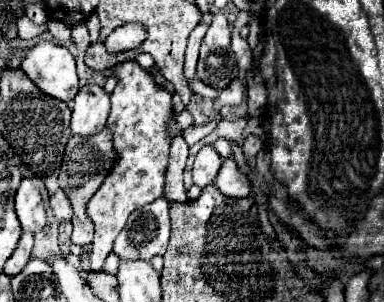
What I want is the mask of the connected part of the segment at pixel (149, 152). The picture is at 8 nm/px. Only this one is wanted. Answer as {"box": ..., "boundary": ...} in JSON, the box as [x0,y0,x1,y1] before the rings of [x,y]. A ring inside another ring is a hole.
{"box":[87,61,171,271],"boundary":[[[127,61],[127,65],[115,65],[109,71],[113,77],[119,79],[119,83],[111,93],[111,113],[105,129],[113,133],[113,149],[117,157],[103,185],[87,203],[87,217],[95,225],[95,239],[91,243],[91,271],[103,269],[103,261],[111,253],[113,241],[123,229],[127,217],[135,209],[163,197],[171,147],[171,93],[159,87],[153,81],[153,75],[135,61]]]}

